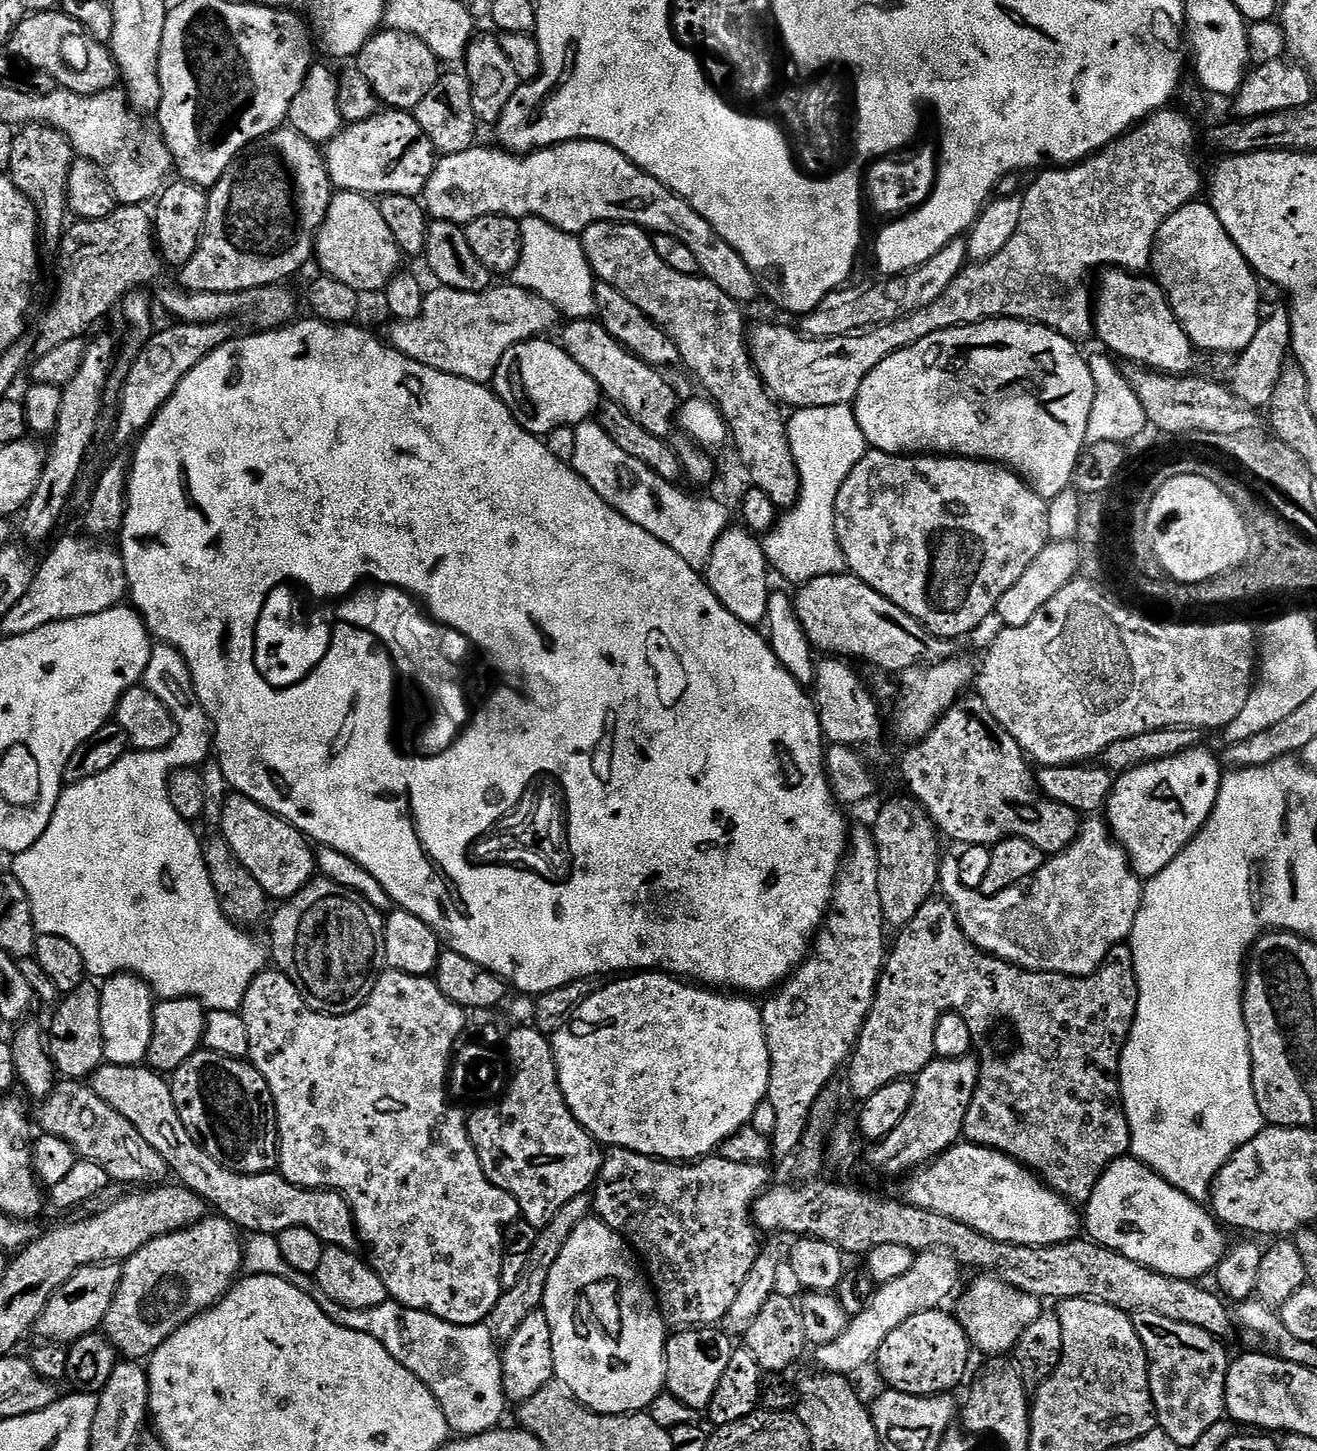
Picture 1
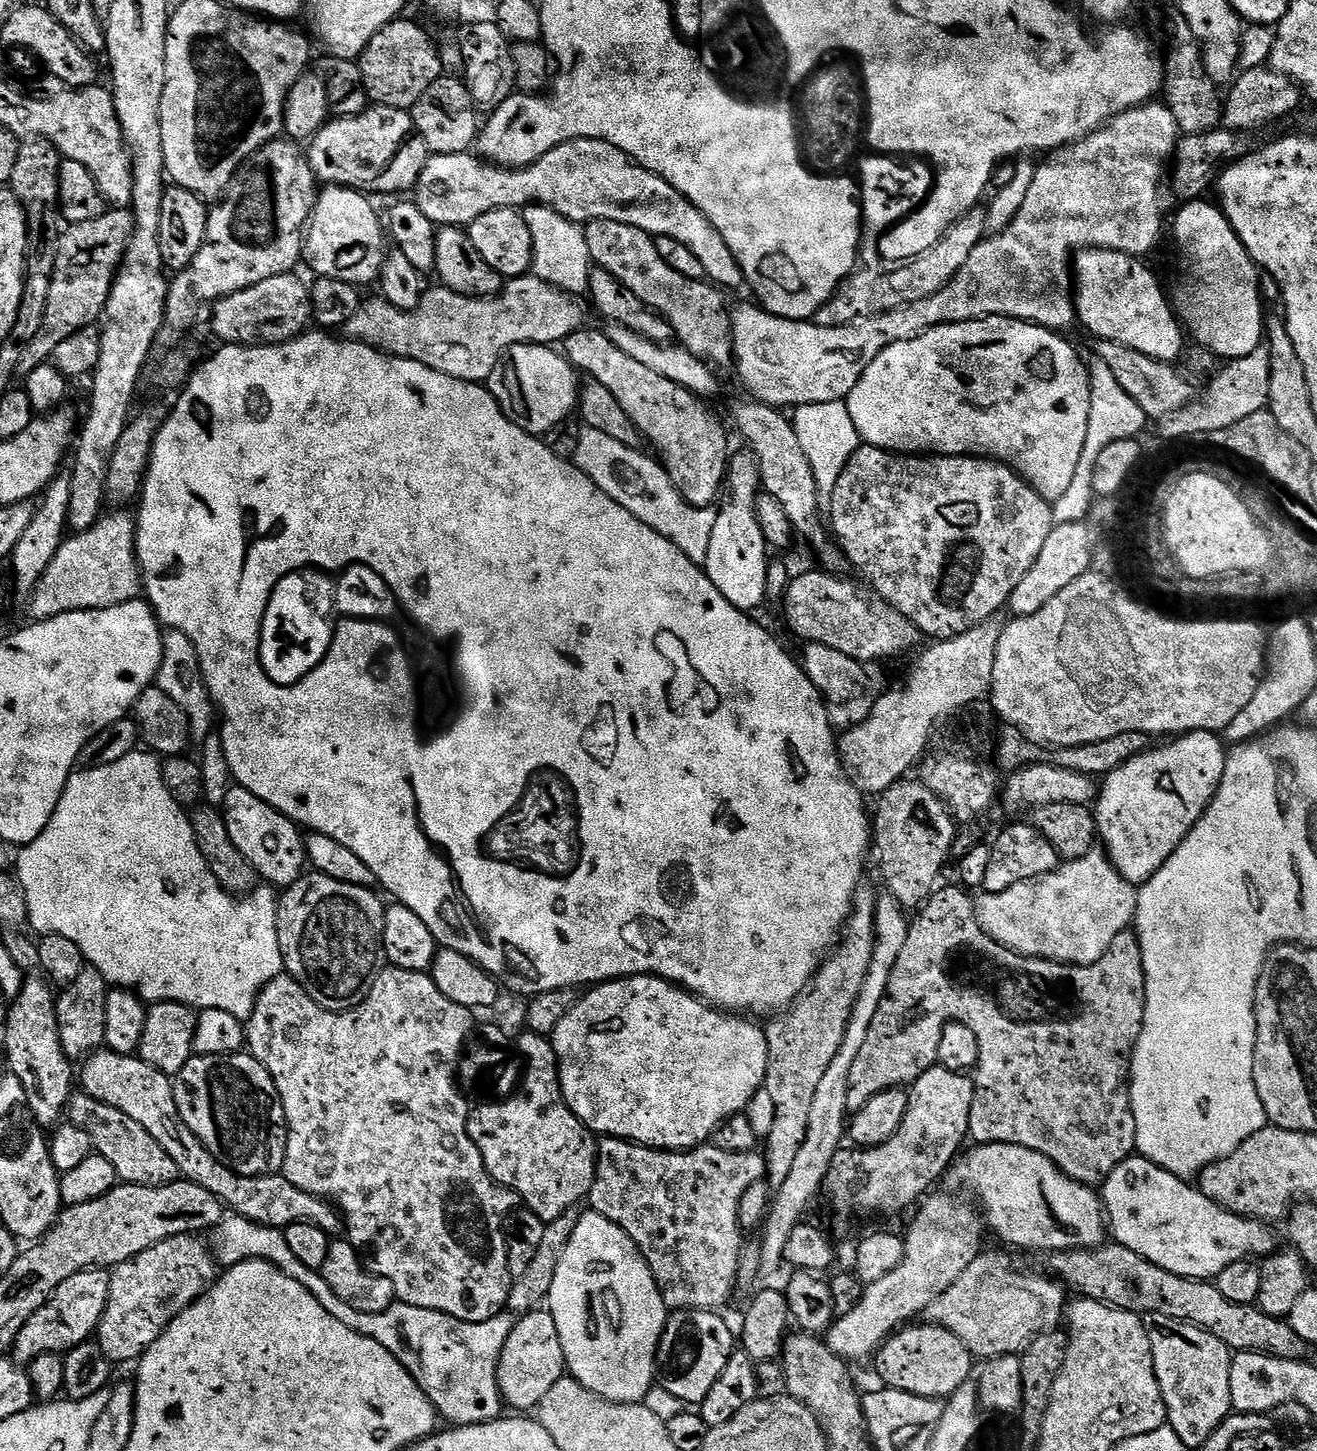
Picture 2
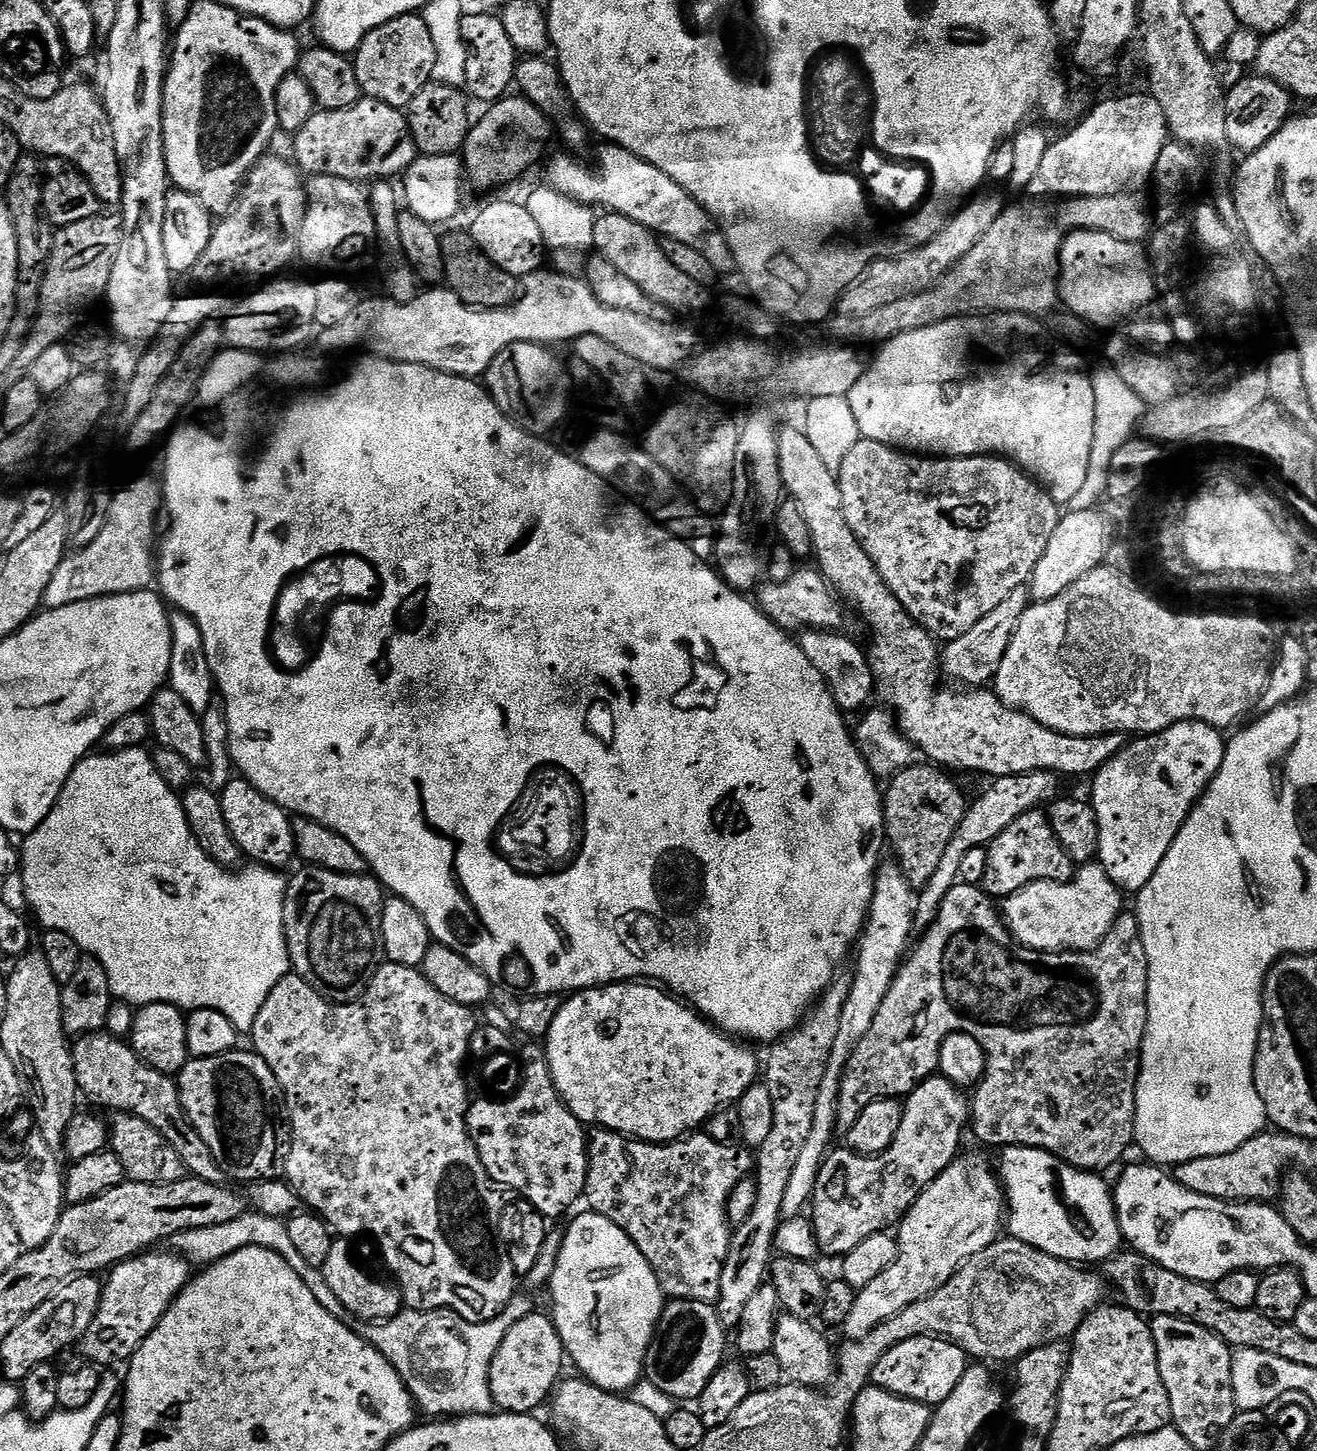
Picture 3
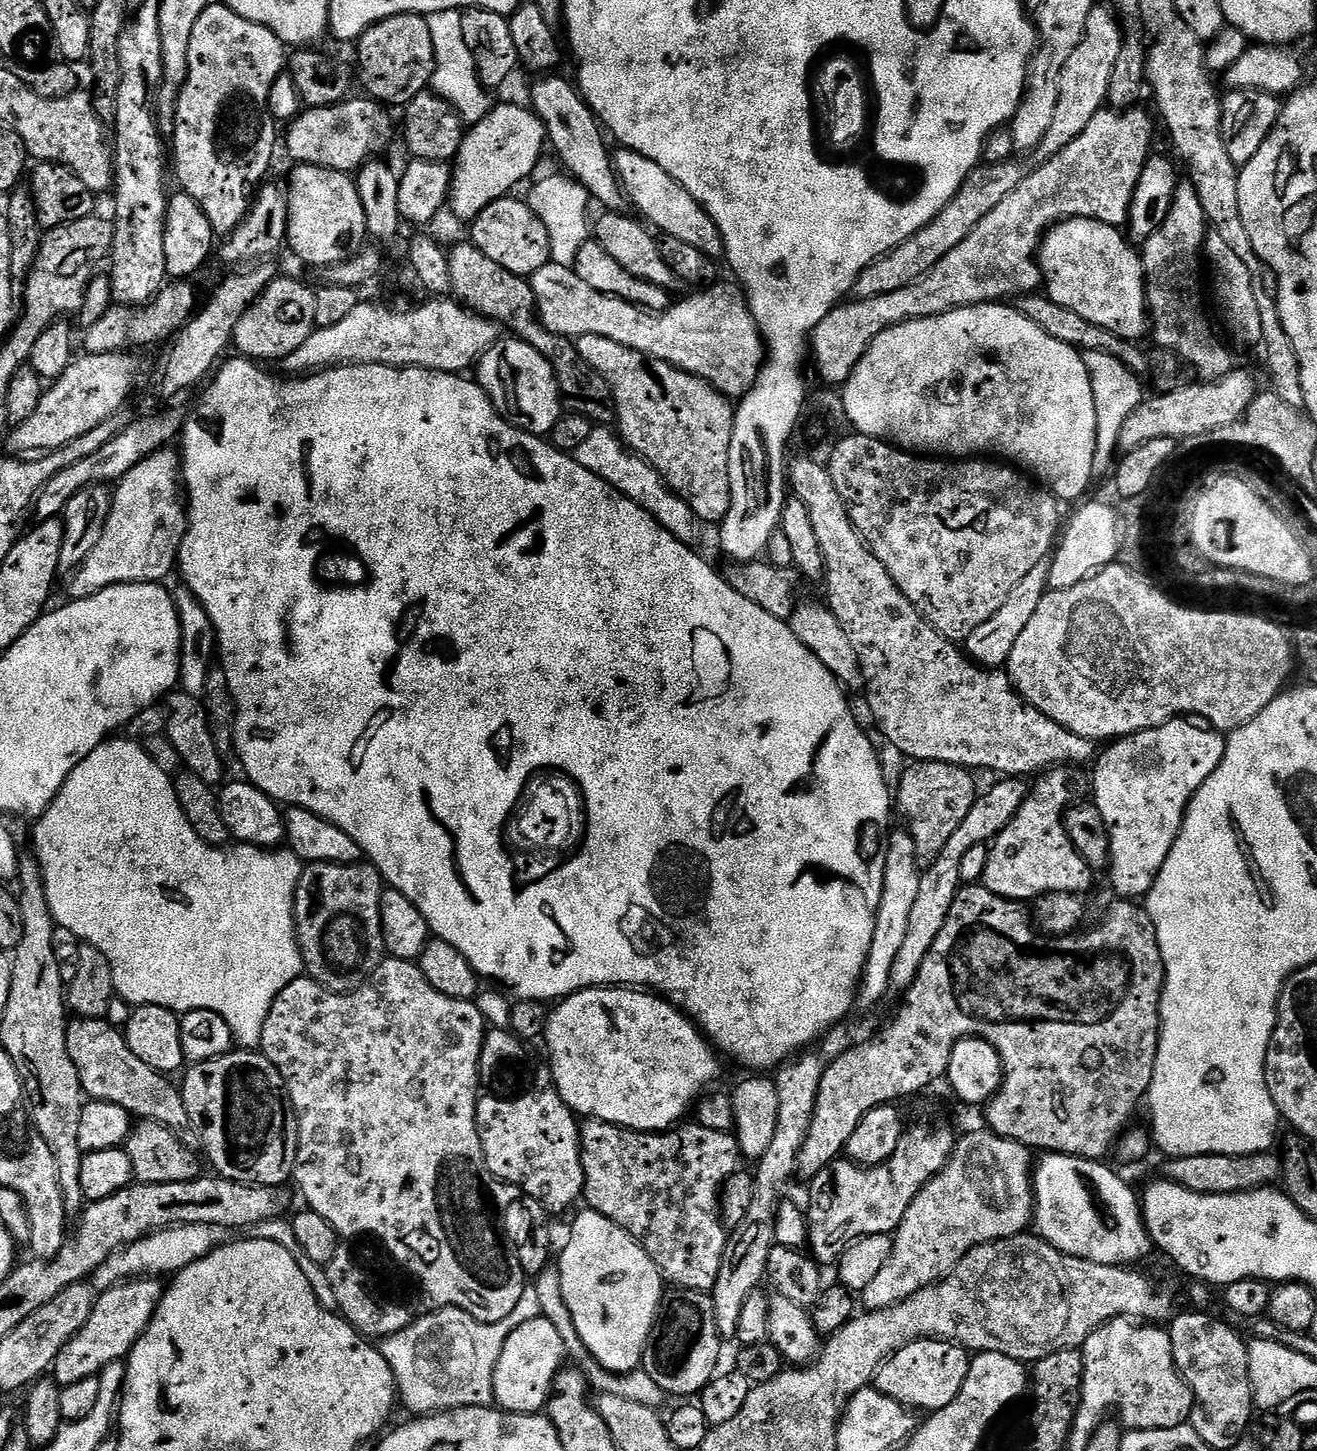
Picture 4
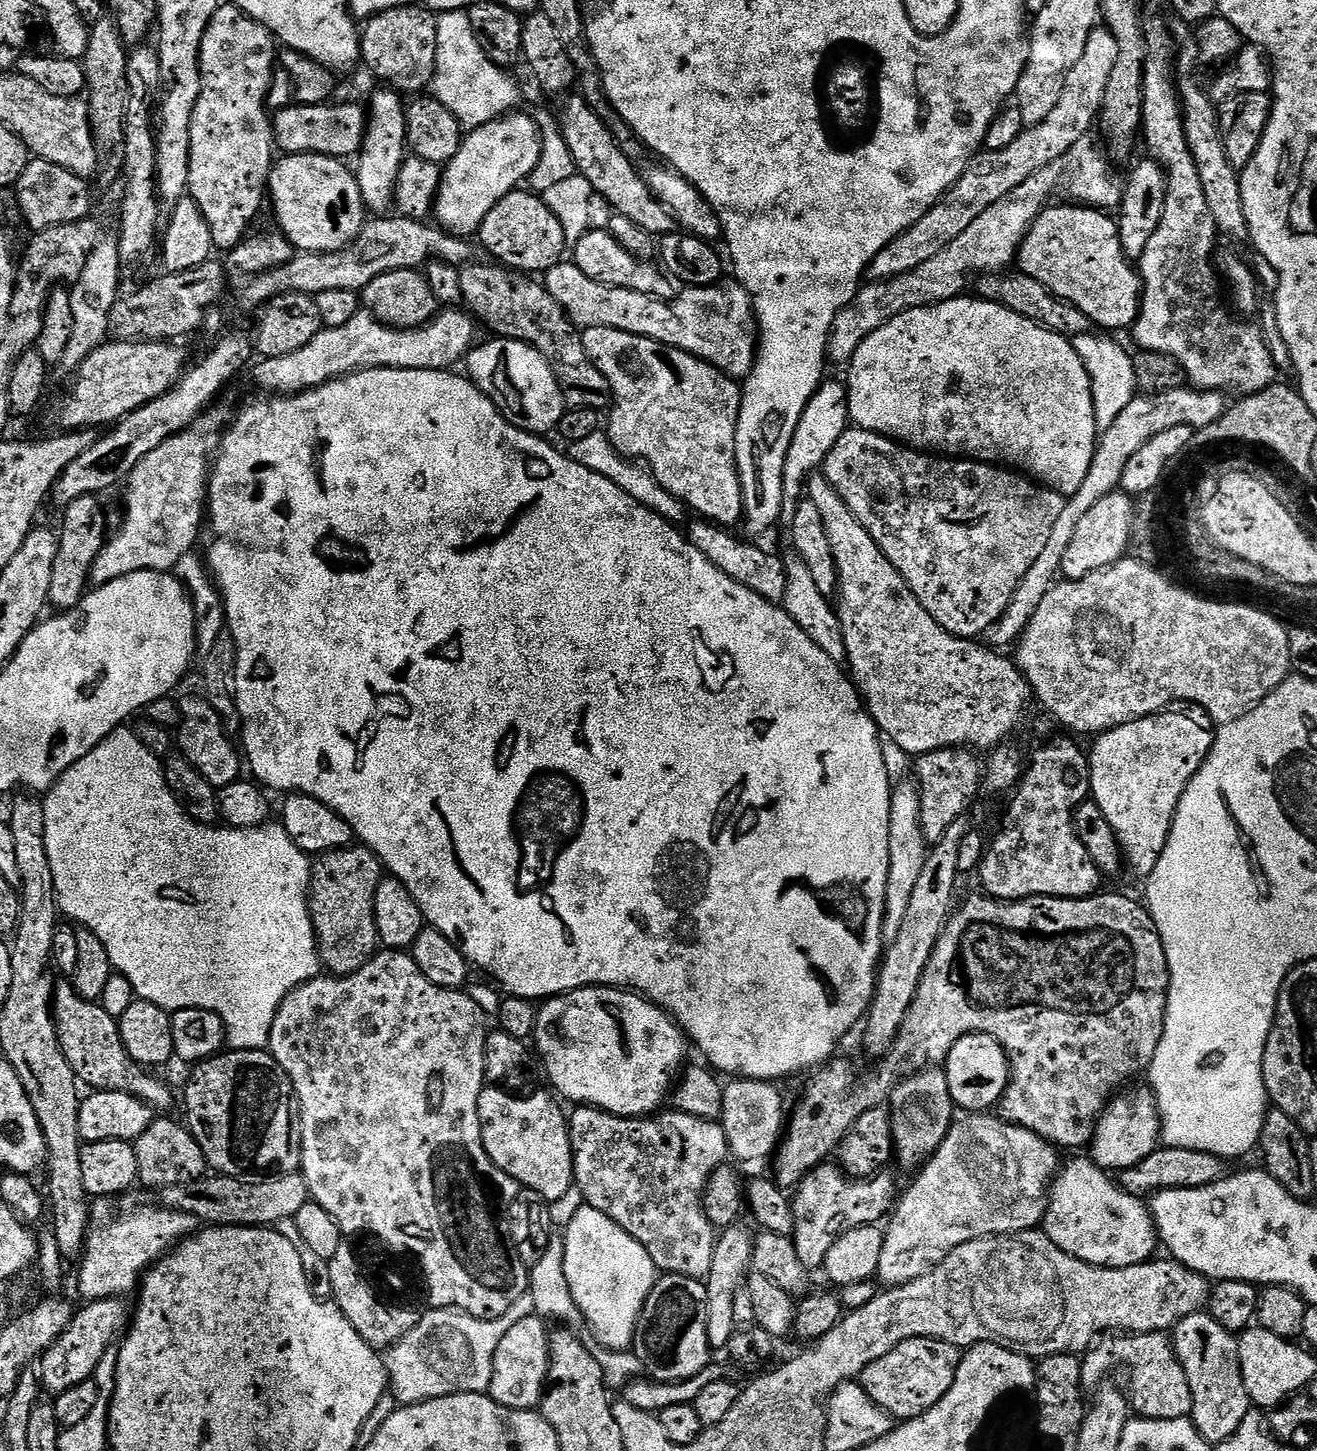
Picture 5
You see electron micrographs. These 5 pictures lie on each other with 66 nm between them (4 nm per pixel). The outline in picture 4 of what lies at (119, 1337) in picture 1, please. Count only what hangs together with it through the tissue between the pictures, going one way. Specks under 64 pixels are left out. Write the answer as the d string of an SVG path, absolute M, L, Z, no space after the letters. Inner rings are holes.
M133 1278L125 1283L116 1284L95 1297L90 1318L86 1324L62 1350L56 1358L54 1365L54 1379L57 1384L73 1384L82 1382L82 1378L99 1376L106 1366L123 1361L136 1339L148 1328L162 1295L161 1281L156 1278Z

